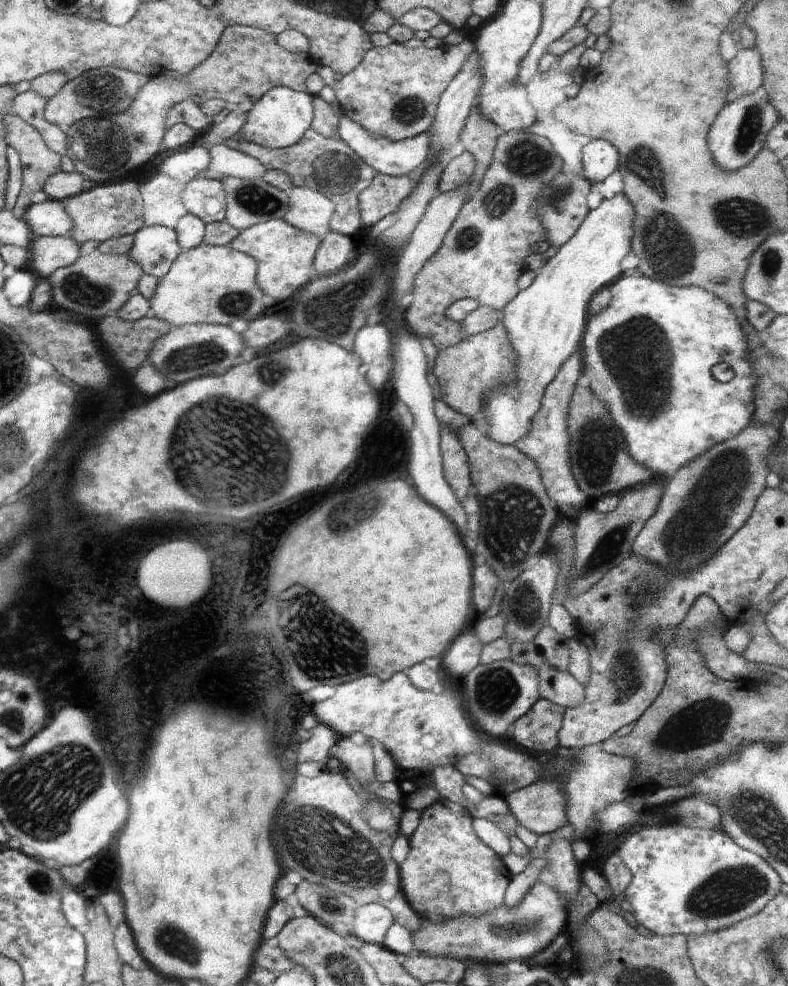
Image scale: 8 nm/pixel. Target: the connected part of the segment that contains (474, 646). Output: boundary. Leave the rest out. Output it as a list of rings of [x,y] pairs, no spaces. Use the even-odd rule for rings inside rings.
[[[468,630],[460,634],[456,642],[452,642],[450,650],[444,656],[444,666],[452,676],[465,678],[475,666],[480,665],[484,644],[476,636],[478,634],[474,630]]]

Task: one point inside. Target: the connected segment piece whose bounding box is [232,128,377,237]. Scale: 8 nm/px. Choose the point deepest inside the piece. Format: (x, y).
(328, 165)

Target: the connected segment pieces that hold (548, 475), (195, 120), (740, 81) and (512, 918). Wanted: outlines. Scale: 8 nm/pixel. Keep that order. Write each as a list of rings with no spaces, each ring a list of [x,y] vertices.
[[[580,340],[578,348],[560,366],[556,378],[548,384],[548,388],[544,392],[544,398],[542,398],[542,406],[540,406],[538,414],[532,420],[532,432],[528,432],[522,440],[518,440],[514,444],[514,447],[528,456],[532,462],[535,462],[546,492],[548,492],[554,504],[558,506],[559,512],[564,512],[568,516],[574,516],[576,510],[586,504],[586,496],[578,488],[572,470],[568,468],[568,446],[570,444],[568,444],[568,434],[566,434],[566,412],[564,412],[568,408],[568,402],[570,402],[575,386],[581,383],[578,378],[581,379],[583,374],[582,342],[584,340]]]
[[[188,96],[178,104],[172,104],[172,108],[168,110],[166,118],[164,118],[164,128],[168,129],[178,123],[184,123],[197,132],[202,134],[217,123],[217,117],[207,117],[200,108],[200,103]]]
[[[738,50],[730,62],[730,74],[738,92],[754,92],[762,84],[762,64],[756,50]]]
[[[538,879],[526,892],[524,898],[514,906],[502,902],[494,912],[484,914],[480,922],[472,922],[472,918],[456,918],[456,922],[430,920],[424,918],[422,926],[416,934],[412,934],[414,946],[412,955],[420,952],[422,956],[434,956],[460,960],[460,962],[496,963],[525,961],[538,958],[534,954],[542,954],[542,950],[552,942],[554,936],[560,934],[566,922],[564,914],[566,902],[560,902],[558,890],[550,884],[542,884]]]

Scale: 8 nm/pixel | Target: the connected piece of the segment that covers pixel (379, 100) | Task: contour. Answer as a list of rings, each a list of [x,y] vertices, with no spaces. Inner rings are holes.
[[[467,38],[457,45],[443,43],[436,48],[409,48],[402,43],[392,42],[385,47],[373,46],[363,56],[362,62],[340,80],[334,79],[335,72],[328,66],[318,65],[315,71],[322,77],[324,84],[335,92],[343,116],[358,122],[374,136],[404,140],[430,129],[440,96],[474,51],[472,40]]]

